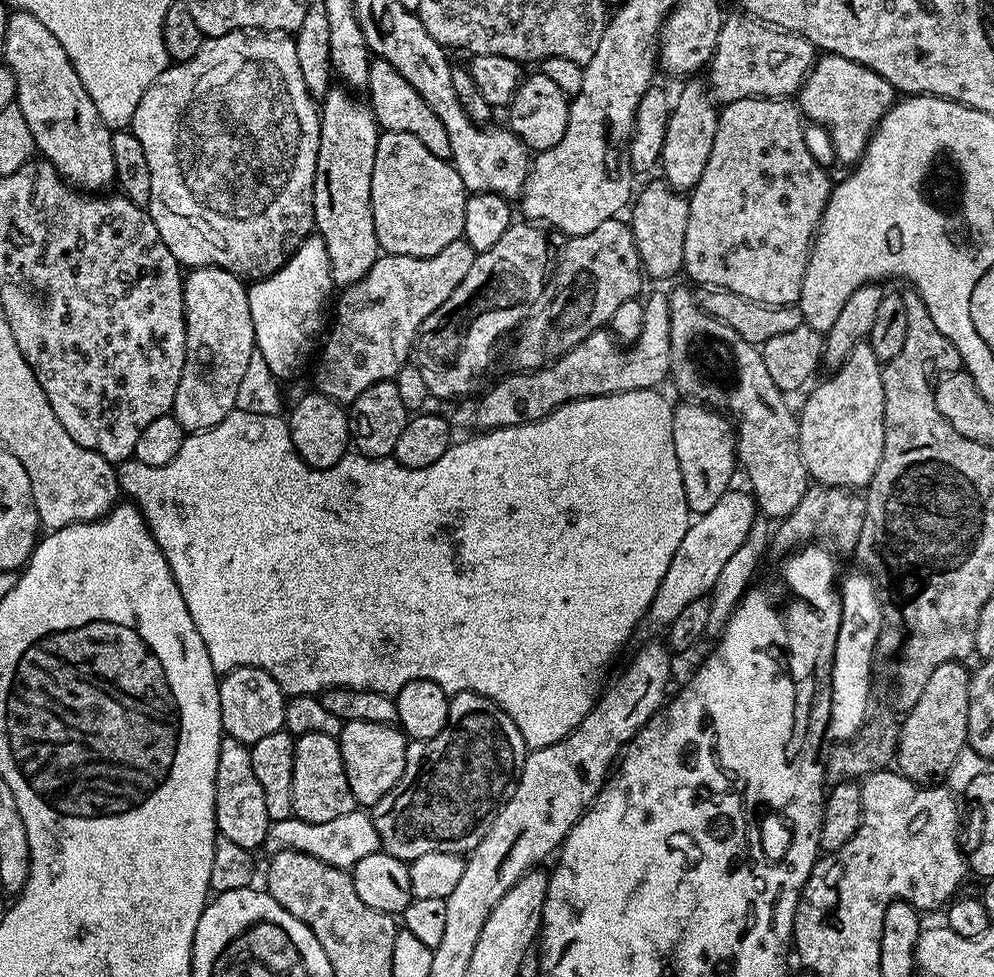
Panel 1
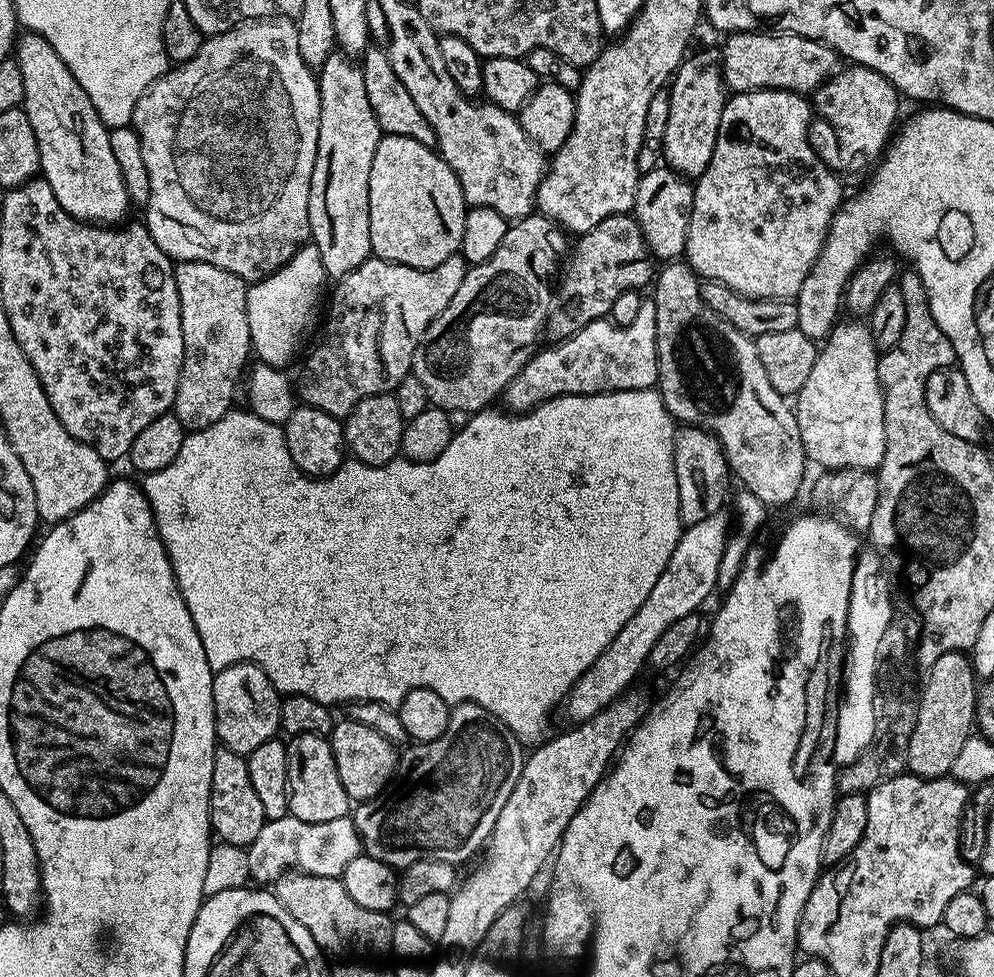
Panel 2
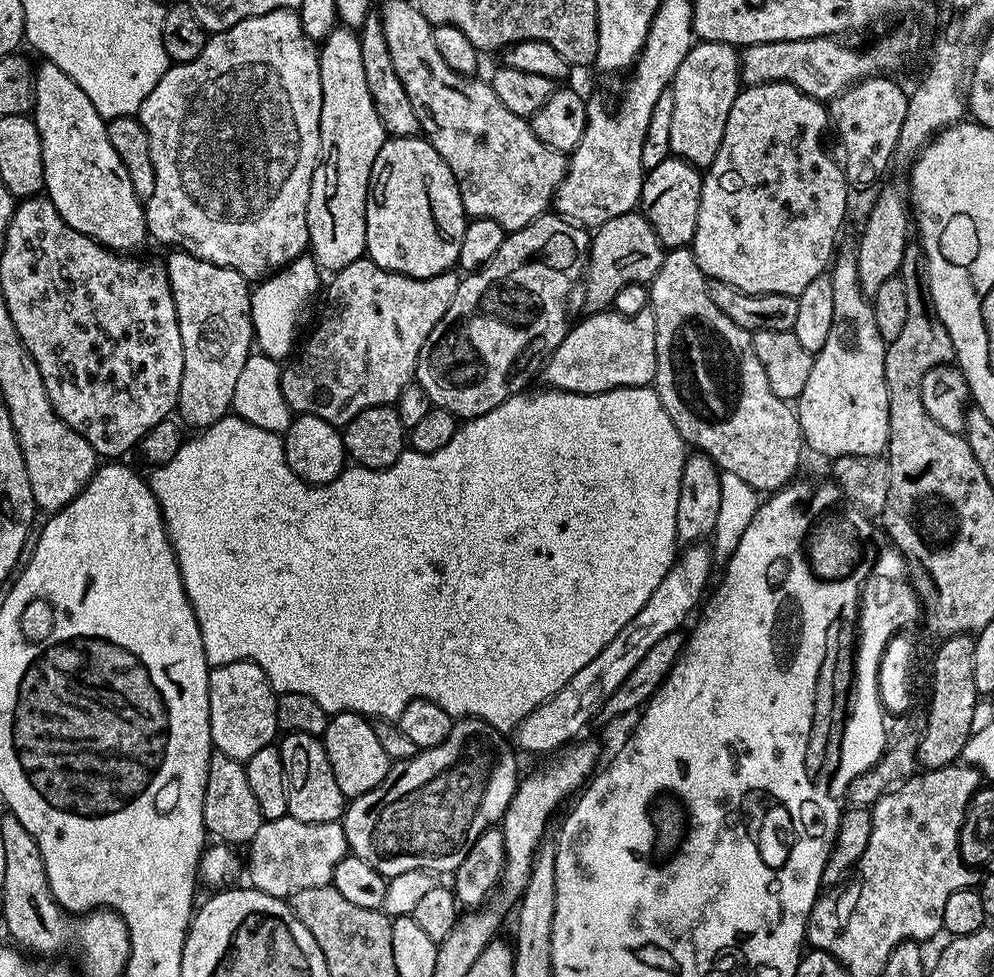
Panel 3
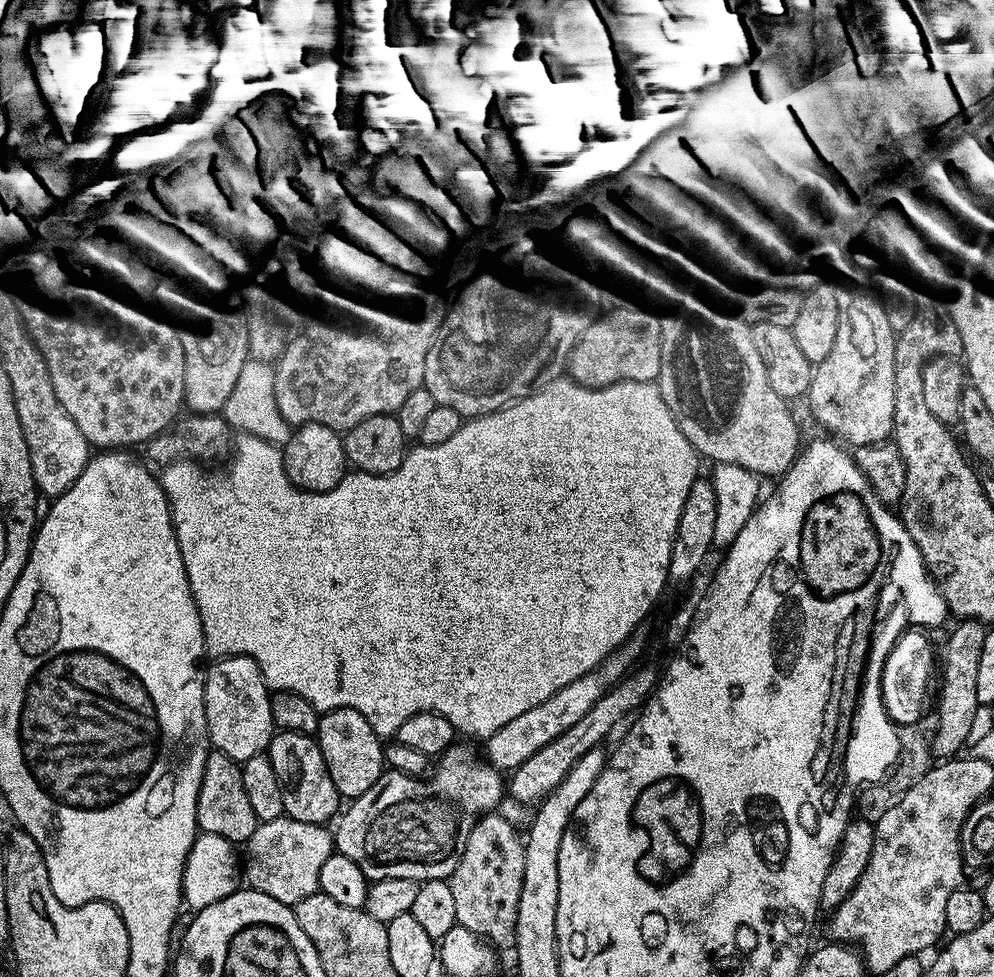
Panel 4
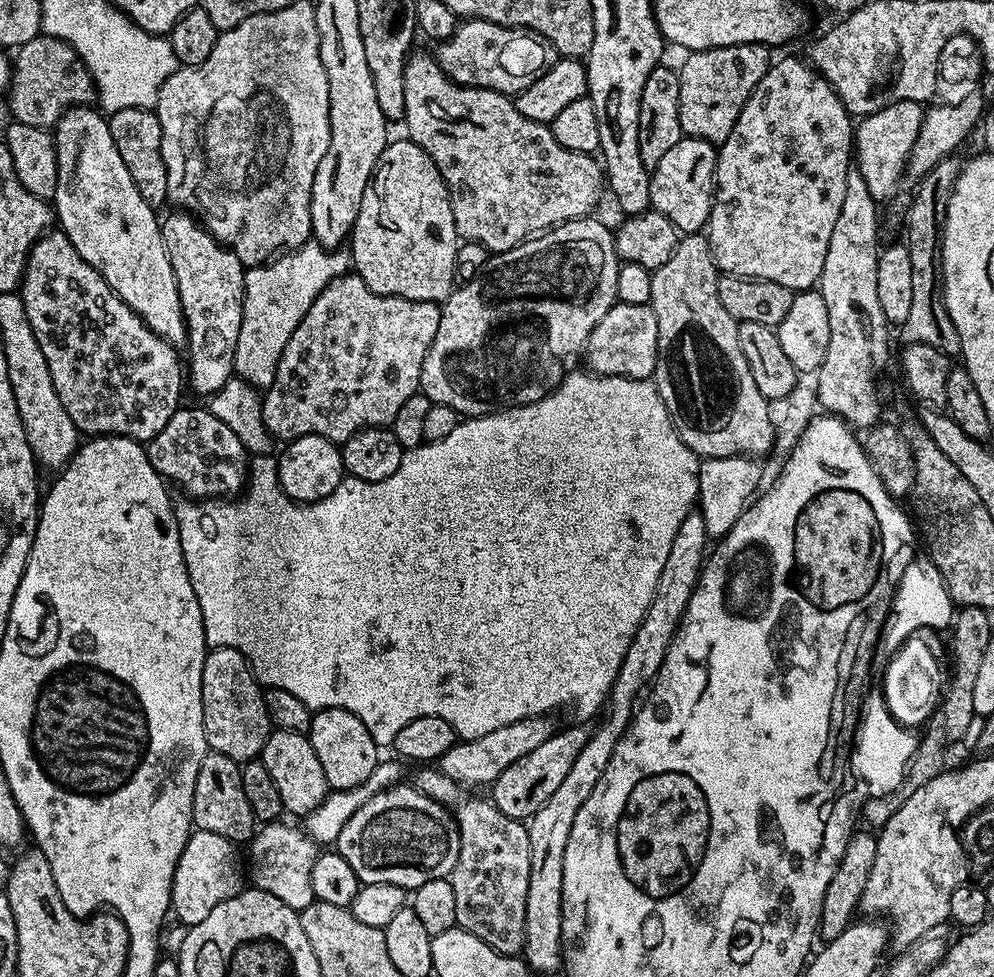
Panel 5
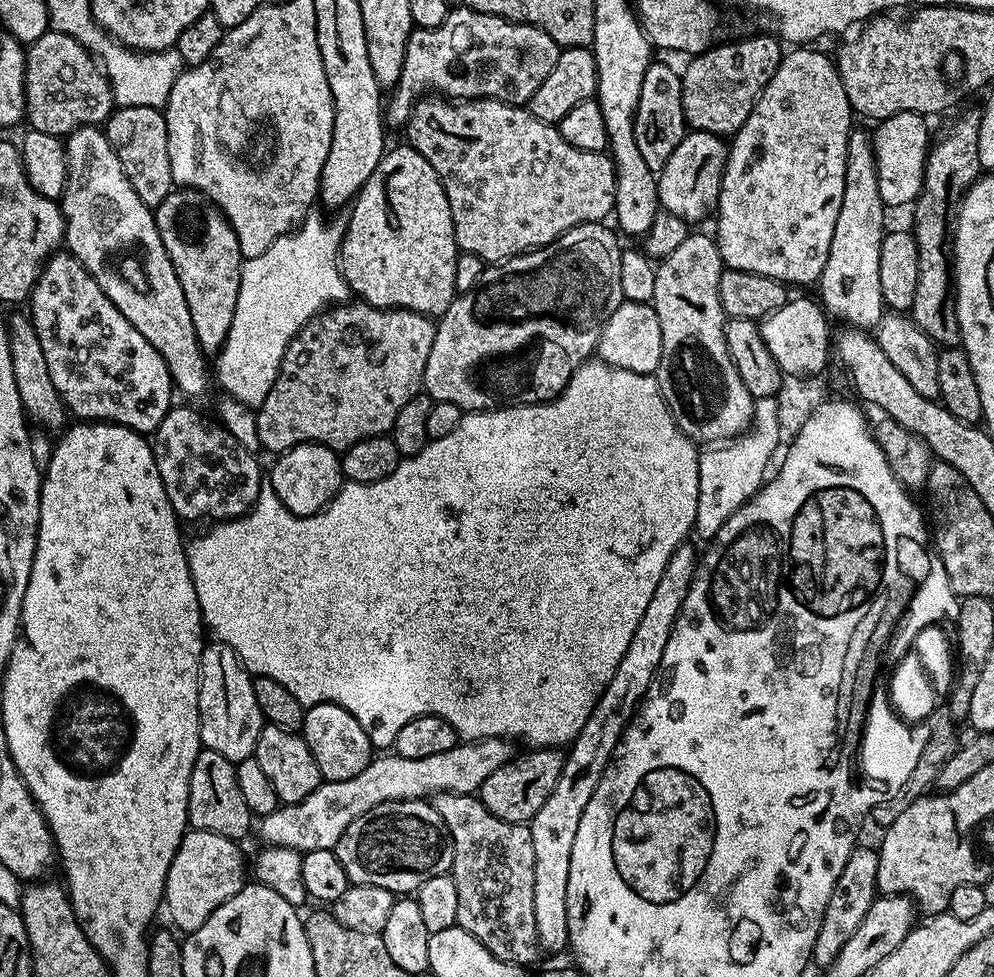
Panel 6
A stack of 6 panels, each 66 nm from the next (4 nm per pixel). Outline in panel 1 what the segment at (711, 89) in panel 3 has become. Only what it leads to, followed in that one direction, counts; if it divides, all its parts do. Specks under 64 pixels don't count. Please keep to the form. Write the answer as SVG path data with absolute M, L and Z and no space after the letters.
M692 78L671 105L666 126L666 142L662 146L662 154L658 165L664 183L675 192L691 193L698 186L698 178L706 170L706 162L710 162L710 150L714 150L714 134L718 130L718 108L714 103L703 79Z

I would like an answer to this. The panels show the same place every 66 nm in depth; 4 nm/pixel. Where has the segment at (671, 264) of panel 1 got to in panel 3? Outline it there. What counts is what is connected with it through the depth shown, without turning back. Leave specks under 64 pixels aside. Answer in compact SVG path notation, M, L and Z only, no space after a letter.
M669 158L658 166L647 169L644 185L640 191L639 207L642 215L654 226L654 234L665 249L687 248L698 226L698 206L702 194L701 169L687 164L685 160Z

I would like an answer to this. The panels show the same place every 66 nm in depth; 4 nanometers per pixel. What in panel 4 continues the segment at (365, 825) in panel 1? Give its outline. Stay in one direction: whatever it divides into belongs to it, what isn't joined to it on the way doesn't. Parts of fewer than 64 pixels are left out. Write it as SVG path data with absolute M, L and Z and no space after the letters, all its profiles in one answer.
M290 815L263 821L252 840L247 841L246 880L247 883L270 898L294 902L310 890L325 887L330 862L342 854L340 829L335 823L311 824L298 822Z

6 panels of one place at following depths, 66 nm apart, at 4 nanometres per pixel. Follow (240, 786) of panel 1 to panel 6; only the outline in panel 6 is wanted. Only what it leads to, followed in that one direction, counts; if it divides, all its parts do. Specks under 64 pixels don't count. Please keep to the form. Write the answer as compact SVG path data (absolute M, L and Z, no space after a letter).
M209 748L200 751L190 774L188 791L188 823L193 829L213 832L235 842L242 841L251 828L253 831L254 817L246 806L246 798L242 798L236 770L237 765L222 754Z

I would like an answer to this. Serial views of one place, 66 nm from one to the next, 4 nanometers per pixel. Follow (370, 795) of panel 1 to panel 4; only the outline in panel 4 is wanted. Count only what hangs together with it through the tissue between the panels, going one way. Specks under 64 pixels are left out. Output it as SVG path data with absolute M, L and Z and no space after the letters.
M352 708L331 713L324 721L319 738L326 750L326 762L330 762L334 782L338 782L338 790L342 790L346 798L366 794L390 767L376 725Z

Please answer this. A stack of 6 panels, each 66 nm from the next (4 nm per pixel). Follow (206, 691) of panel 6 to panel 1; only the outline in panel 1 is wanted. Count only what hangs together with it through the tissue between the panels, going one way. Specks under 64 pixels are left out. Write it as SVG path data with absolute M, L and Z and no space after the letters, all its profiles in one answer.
M234 668L220 680L220 727L224 736L251 745L284 728L286 694L264 668Z

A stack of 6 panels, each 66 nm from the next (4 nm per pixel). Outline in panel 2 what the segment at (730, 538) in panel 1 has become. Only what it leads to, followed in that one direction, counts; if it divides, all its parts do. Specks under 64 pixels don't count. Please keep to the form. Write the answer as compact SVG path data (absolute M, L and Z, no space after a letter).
M724 514L706 518L706 522L689 524L681 531L680 541L674 546L674 554L670 554L670 562L666 562L666 570L662 570L662 578L654 582L654 590L650 590L646 602L638 606L634 618L630 618L630 622L618 630L614 642L610 642L610 646L598 654L594 663L568 691L566 705L572 722L589 720L624 695L633 687L635 680L632 679L639 674L640 667L648 664L650 650L654 650L654 642L662 638L662 633L669 626L674 626L678 618L686 618L703 609L704 601L716 592L718 566L722 562L722 550L728 541L729 531L730 520Z

